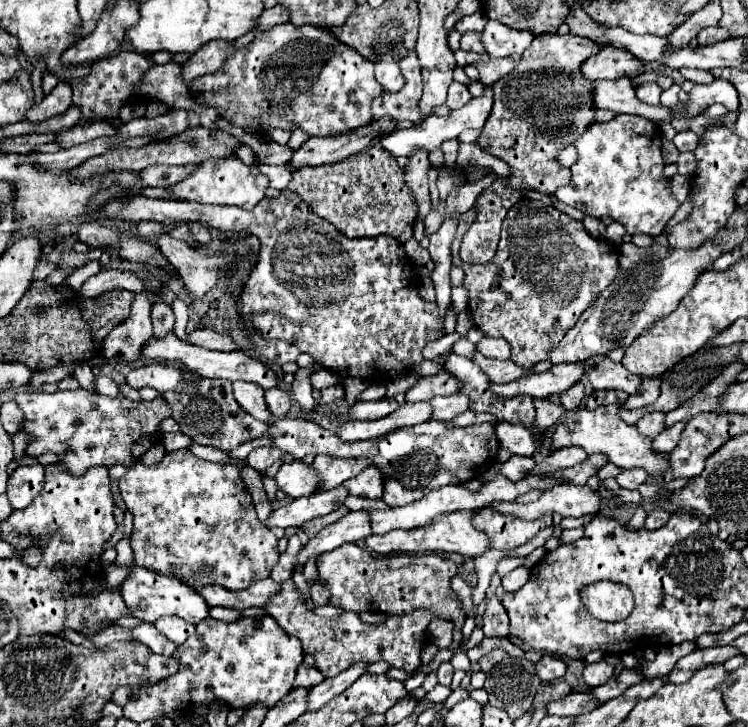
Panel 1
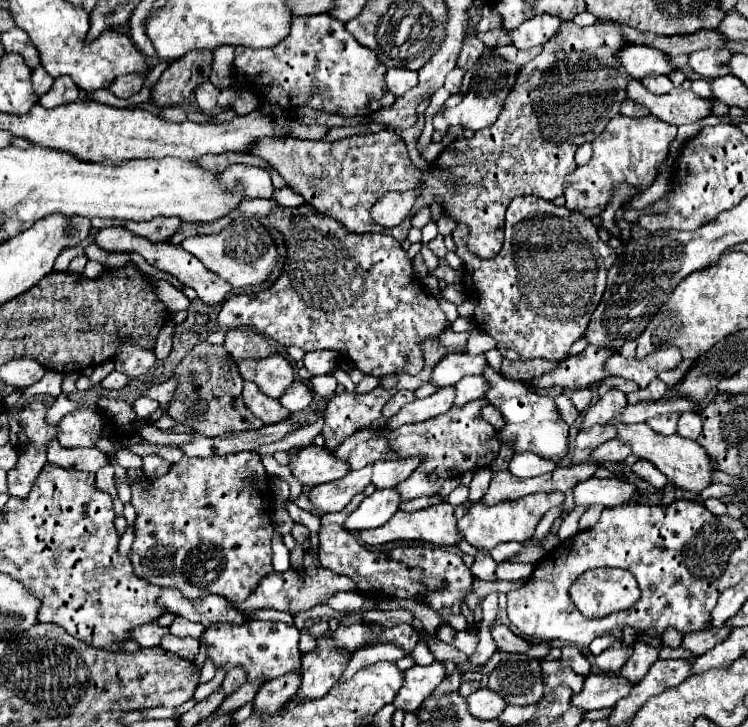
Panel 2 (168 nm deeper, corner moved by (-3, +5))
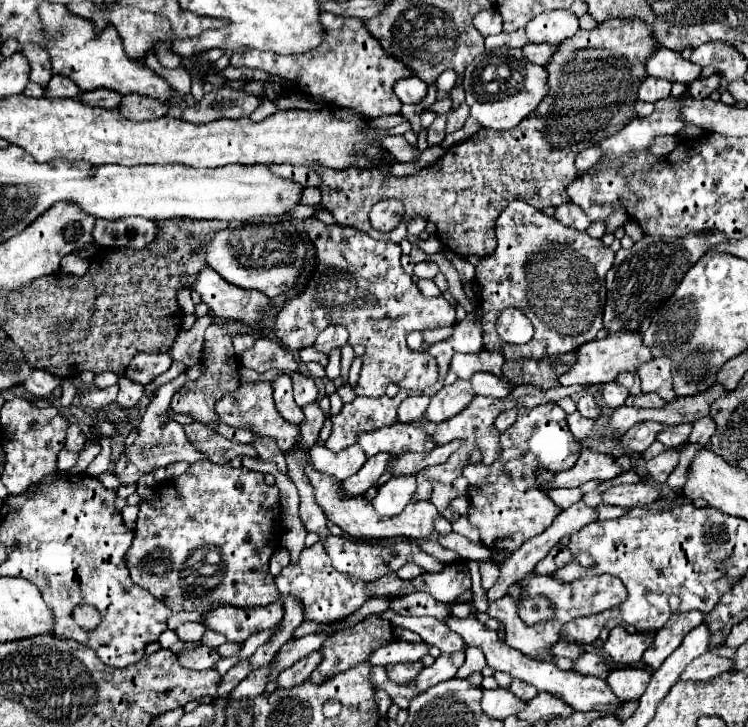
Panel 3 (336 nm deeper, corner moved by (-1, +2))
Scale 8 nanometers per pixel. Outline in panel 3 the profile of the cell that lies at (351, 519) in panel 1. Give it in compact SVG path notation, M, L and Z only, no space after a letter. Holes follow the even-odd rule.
M416 475L392 477L388 483L380 487L378 495L372 499L372 505L380 515L394 517L402 513L402 509L410 503L414 491L416 491Z

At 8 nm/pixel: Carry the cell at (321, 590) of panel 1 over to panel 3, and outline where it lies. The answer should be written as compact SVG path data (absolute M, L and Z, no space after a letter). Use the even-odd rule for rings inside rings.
M390 609L380 613L380 617L390 621L392 625L400 625L400 627L406 627L406 629L418 633L422 637L422 641L438 647L442 653L456 653L458 649L464 647L462 637L458 637L458 633L450 631L444 621L438 621L434 617L398 617L398 613L394 613Z

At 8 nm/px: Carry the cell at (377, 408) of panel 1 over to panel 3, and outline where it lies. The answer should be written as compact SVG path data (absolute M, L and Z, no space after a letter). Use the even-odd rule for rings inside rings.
M426 395L408 397L406 401L402 401L402 405L398 409L398 421L402 421L402 423L420 421L428 409L428 403L430 403L430 397L426 397Z

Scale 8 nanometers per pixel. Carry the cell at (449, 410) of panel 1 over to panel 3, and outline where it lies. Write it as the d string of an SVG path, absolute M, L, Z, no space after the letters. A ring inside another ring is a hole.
M480 371L480 373L474 373L472 375L472 385L474 385L474 391L476 395L486 395L486 397L508 397L510 391L514 389L514 385L504 379L504 377L496 377L492 373L486 373L486 371Z

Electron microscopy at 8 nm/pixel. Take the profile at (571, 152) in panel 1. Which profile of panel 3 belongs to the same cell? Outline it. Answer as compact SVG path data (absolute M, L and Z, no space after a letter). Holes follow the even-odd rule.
M592 145L592 147L584 149L584 151L580 151L580 155L576 157L576 167L582 173L582 171L590 169L590 165L598 163L600 159L602 159L602 149L598 145Z

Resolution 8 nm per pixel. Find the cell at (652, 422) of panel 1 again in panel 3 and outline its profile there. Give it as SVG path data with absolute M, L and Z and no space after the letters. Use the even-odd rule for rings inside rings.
M682 423L682 425L676 425L676 427L670 427L666 431L662 431L658 435L658 441L664 443L666 449L672 449L672 447L682 447L688 443L688 435L692 431L692 425L690 423Z

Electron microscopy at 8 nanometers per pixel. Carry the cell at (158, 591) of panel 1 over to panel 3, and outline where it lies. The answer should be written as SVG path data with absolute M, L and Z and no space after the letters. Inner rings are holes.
M276 601L266 609L234 609L226 605L226 609L216 609L214 613L204 615L204 625L212 631L222 633L228 641L244 643L250 635L274 629L282 621L282 603Z

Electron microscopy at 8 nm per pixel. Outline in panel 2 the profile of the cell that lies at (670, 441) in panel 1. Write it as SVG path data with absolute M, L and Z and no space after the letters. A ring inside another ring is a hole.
M684 412L680 416L678 430L676 430L678 436L684 436L684 438L692 438L694 440L700 434L700 430L702 430L702 420L700 420L700 416L696 412Z

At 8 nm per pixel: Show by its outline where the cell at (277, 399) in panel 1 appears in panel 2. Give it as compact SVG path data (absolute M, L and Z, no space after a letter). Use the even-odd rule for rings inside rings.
M294 380L292 386L280 396L280 404L290 412L304 410L310 402L312 402L312 392L302 380Z

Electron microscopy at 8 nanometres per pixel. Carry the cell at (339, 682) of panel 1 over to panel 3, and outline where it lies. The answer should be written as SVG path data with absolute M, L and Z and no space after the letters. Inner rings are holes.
M392 641L370 655L372 665L390 665L402 661L420 661L428 655L428 645L424 641L408 643L408 641Z

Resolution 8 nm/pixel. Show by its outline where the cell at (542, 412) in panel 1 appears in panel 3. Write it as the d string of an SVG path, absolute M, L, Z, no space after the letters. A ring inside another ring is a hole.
M576 411L576 413L568 415L568 427L578 441L588 439L588 437L592 437L592 431L594 431L594 419L586 419Z

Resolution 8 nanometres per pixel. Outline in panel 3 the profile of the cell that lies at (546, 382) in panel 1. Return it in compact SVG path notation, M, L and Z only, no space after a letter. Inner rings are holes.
M618 331L612 333L604 339L594 339L584 343L578 349L578 361L574 363L574 367L570 367L570 371L566 375L560 377L562 385L602 385L602 383L610 383L616 379L616 375L624 373L624 371L636 371L642 363L650 361L652 353L650 349L644 345L642 335L638 331Z

